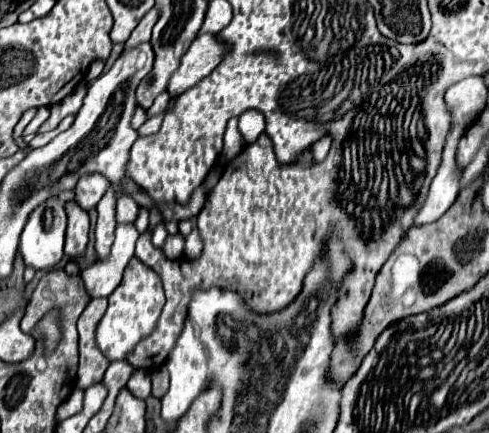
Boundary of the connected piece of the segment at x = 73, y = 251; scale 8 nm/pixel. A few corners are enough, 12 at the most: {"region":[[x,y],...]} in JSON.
{"region":[[67,201],[65,255],[77,259],[89,241],[89,215]]}

